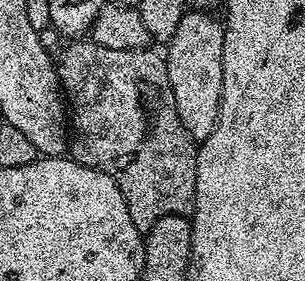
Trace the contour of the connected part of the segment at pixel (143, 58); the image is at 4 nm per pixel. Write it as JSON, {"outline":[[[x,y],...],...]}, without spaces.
{"outline":[[[77,38],[64,45],[61,60],[56,61],[57,79],[67,101],[71,117],[69,152],[83,166],[107,174],[119,186],[131,210],[131,222],[142,232],[148,232],[164,216],[192,217],[195,206],[195,170],[198,145],[179,122],[175,110],[175,94],[171,94],[171,78],[167,78],[165,57],[152,47],[139,50],[110,50],[99,46],[92,38]]]}

